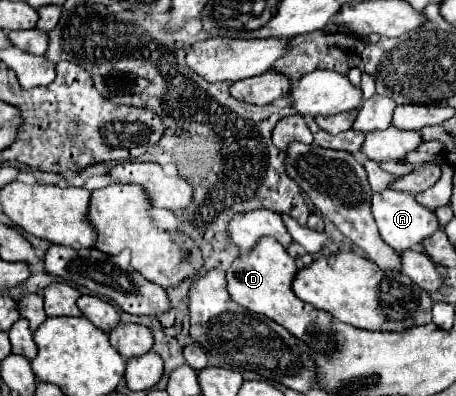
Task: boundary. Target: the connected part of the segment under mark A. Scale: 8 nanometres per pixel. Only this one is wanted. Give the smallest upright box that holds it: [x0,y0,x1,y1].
[372,190,440,252]

